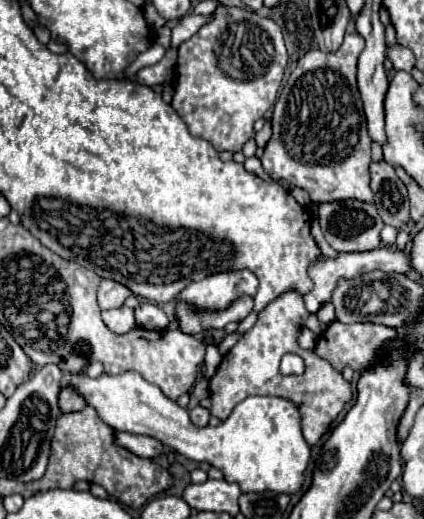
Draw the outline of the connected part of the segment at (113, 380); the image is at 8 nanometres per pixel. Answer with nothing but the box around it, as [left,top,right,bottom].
[62,371,310,493]

